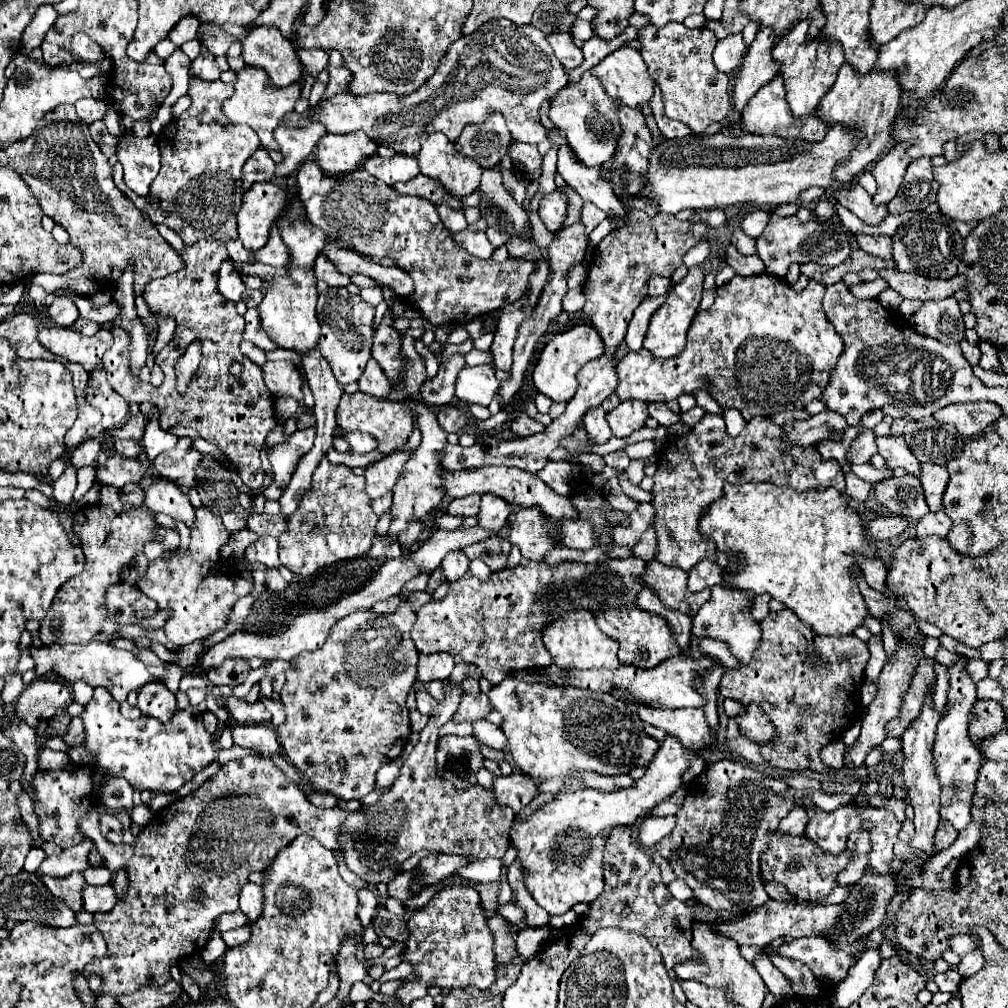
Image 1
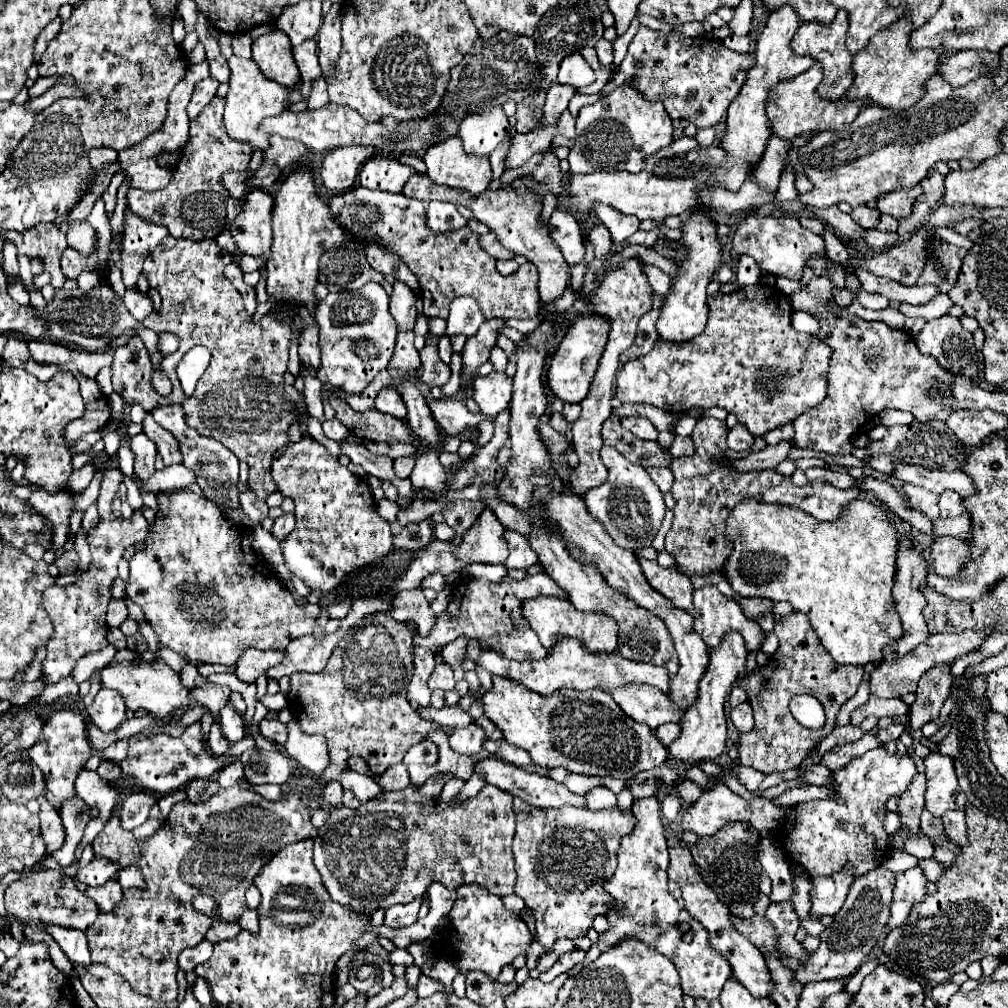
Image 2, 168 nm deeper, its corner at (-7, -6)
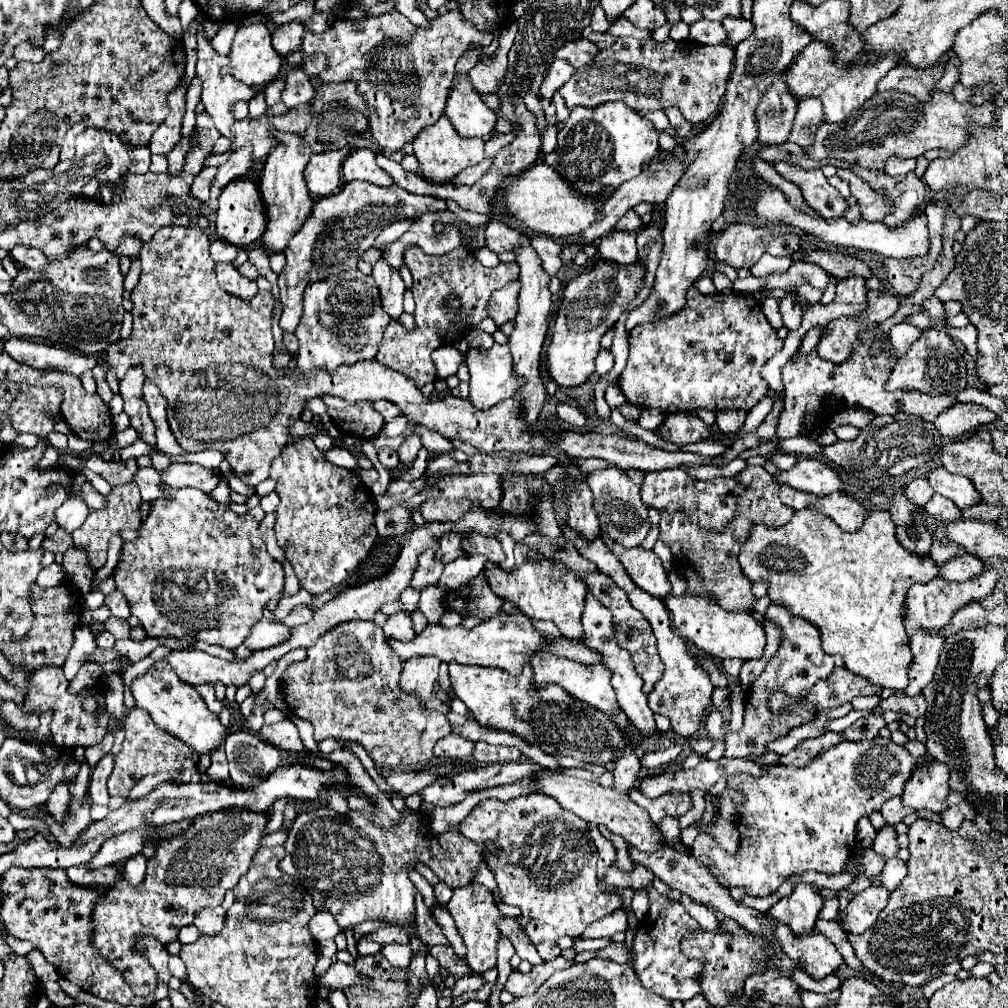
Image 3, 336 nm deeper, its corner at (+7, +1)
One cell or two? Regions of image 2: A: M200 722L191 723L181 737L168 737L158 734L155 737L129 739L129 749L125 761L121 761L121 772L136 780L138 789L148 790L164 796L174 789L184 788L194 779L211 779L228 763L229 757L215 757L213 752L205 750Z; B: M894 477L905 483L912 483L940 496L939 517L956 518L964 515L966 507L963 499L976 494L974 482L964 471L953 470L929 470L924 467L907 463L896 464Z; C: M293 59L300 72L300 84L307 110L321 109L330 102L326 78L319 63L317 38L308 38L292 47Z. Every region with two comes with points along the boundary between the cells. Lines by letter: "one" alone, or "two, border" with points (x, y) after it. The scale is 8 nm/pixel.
A: one
B: two, border (939, 495), (944, 490), (949, 489), (954, 491), (962, 500)
C: two, border (322, 76), (319, 76), (310, 85), (306, 99)

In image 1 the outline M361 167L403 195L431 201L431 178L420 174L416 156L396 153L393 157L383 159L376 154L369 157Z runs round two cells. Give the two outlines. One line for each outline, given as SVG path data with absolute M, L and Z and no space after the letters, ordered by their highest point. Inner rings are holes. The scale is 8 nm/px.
M396 153L388 159L383 159L377 154L372 155L361 167L365 169L366 173L390 186L409 181L416 175L420 175L416 156L403 155L402 153Z
M423 174L416 175L409 181L397 183L392 187L403 195L421 197L421 199L431 201L431 178Z

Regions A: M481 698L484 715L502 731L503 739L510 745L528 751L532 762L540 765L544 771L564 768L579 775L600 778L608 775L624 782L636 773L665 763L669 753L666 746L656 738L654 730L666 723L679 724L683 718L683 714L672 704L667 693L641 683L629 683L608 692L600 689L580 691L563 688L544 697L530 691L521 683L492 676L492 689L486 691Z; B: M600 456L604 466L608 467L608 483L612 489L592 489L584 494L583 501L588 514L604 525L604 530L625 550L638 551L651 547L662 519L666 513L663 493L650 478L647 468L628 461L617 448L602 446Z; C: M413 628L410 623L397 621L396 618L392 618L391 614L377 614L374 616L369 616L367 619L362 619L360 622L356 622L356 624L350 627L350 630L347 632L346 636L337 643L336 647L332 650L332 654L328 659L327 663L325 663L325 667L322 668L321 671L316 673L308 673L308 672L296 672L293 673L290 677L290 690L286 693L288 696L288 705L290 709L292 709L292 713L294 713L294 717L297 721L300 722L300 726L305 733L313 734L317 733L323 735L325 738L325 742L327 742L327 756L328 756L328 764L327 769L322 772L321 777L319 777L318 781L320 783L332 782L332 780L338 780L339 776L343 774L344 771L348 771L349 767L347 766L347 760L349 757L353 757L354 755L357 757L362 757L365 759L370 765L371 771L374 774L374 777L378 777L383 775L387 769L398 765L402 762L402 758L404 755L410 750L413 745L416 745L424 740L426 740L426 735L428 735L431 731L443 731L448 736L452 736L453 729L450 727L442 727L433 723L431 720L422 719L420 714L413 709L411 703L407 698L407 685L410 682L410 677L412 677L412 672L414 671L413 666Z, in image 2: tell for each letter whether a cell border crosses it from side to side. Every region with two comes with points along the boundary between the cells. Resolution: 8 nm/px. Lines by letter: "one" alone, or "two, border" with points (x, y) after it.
A: two, border (607, 692), (625, 714), (628, 714), (638, 722), (644, 722), (653, 730)
B: one
C: one

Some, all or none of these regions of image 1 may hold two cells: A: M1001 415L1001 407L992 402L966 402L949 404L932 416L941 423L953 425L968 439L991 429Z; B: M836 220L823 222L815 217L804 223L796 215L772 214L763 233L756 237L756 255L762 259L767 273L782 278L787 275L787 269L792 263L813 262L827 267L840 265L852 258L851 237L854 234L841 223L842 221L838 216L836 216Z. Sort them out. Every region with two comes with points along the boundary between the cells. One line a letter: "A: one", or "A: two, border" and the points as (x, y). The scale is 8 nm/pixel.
A: one
B: one

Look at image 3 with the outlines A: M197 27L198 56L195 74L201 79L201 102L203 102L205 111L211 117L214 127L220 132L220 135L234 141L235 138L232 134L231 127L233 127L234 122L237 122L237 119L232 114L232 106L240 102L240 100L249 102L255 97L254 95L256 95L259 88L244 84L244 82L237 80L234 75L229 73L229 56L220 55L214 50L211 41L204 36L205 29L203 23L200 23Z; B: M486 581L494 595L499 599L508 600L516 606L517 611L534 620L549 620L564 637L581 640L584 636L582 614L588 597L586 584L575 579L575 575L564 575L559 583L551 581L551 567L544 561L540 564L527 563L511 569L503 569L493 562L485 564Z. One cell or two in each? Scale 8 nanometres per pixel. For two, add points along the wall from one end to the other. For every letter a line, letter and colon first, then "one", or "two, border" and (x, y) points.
A: one
B: one

